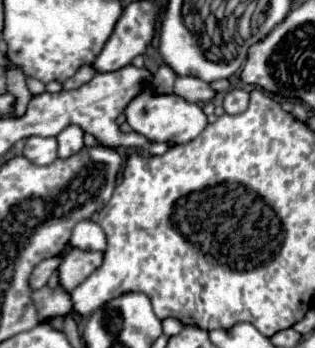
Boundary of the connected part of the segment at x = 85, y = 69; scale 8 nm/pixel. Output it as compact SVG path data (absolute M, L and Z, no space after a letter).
M83 65L71 79L67 79L63 83L63 89L77 89L81 85L85 85L87 81L91 81L91 77L95 75L95 69L91 65Z

